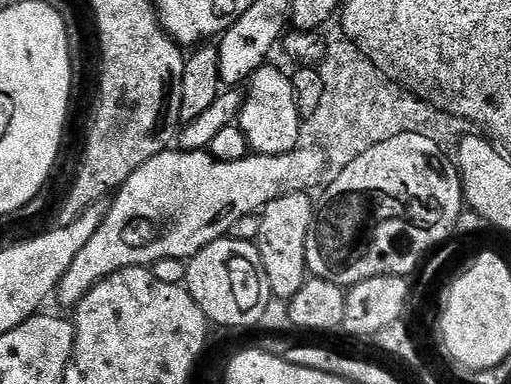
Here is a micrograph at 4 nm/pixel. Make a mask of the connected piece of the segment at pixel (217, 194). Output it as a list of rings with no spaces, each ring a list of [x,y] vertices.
[[[300,146],[294,152],[280,156],[257,156],[248,154],[241,162],[214,160],[210,151],[185,152],[168,150],[149,158],[145,166],[138,168],[114,193],[107,216],[101,222],[97,234],[73,258],[73,266],[65,270],[57,289],[57,300],[68,306],[81,302],[84,294],[99,280],[119,272],[123,268],[155,266],[158,260],[190,261],[205,246],[222,240],[230,233],[237,218],[254,216],[269,202],[285,194],[307,192],[324,175],[325,168],[315,152]]]

